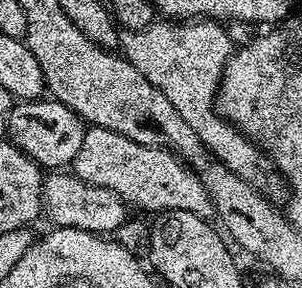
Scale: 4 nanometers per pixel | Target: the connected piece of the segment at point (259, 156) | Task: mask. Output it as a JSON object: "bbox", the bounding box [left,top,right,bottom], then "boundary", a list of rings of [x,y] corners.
{"bbox":[119,19,286,201],"boundary":[[[214,19],[195,21],[155,21],[137,31],[121,30],[119,50],[124,58],[150,81],[166,98],[170,105],[182,113],[182,121],[194,129],[198,141],[222,165],[226,165],[242,181],[246,181],[256,191],[261,191],[267,199],[280,201],[286,195],[286,180],[275,163],[257,144],[241,133],[231,119],[220,114],[216,95],[220,92],[220,78],[232,56],[234,42]]]}

